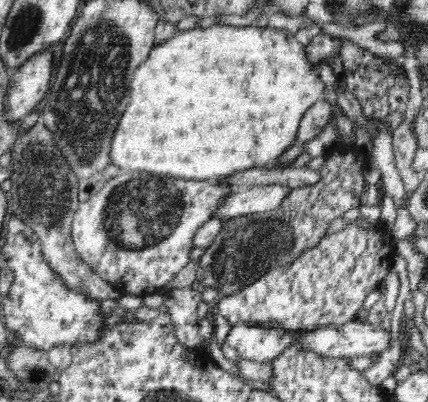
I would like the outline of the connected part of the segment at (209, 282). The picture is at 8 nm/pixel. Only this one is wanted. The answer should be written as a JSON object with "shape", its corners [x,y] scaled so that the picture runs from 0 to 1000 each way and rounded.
{"shape":[[[846,376],[818,388],[785,378],[776,398],[759,396],[743,458],[678,470],[659,510],[636,527],[579,532],[528,550],[514,582],[505,582],[505,595],[465,644],[456,709],[467,724],[509,719],[516,736],[535,736],[568,721],[631,672],[673,659],[708,627],[734,617],[762,587],[771,555],[834,515],[857,460],[846,440],[864,415],[857,388]]]}

